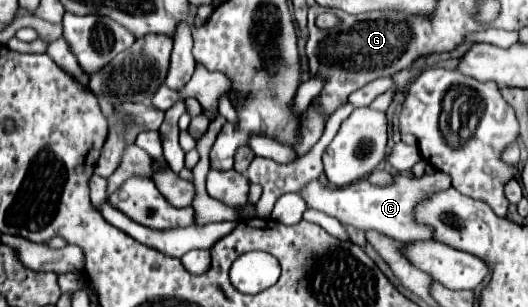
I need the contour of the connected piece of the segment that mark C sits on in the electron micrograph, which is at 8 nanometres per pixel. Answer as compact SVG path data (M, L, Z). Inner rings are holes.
M436 171L432 177L426 179L414 179L406 173L396 175L394 185L390 187L367 187L367 180L362 179L344 189L334 189L334 187L322 187L318 181L308 183L300 195L304 197L306 205L310 209L328 213L342 221L342 225L352 225L362 231L378 231L384 233L396 241L428 241L434 237L434 229L430 225L418 223L414 217L416 205L424 201L428 195L446 191L450 187L450 177L446 173Z

